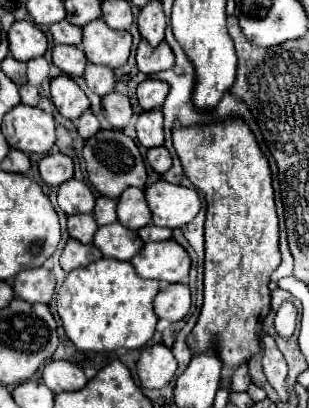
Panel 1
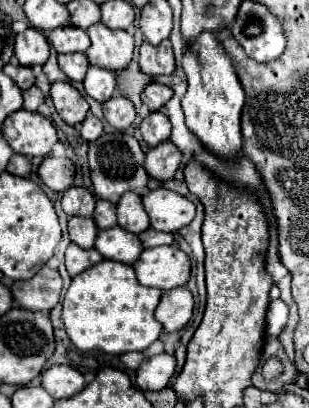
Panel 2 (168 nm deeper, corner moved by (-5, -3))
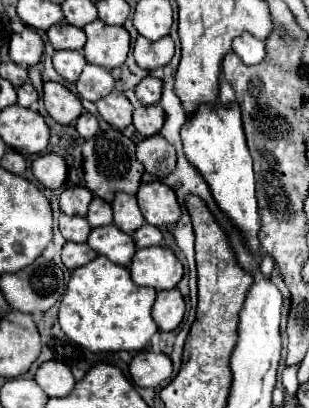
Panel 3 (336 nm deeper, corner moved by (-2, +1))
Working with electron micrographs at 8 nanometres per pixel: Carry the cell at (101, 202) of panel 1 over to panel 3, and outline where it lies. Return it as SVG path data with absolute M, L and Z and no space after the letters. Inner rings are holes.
M94 198L94 200L90 202L86 220L88 220L90 224L110 224L110 222L112 222L112 206L110 206L106 200Z

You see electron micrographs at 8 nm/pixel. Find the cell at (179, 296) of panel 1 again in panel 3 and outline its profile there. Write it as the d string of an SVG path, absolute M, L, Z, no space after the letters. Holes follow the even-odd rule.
M174 288L174 290L158 292L156 302L152 306L152 318L156 320L160 330L170 332L170 330L174 330L182 322L184 310L186 310L184 296L180 294L178 288Z

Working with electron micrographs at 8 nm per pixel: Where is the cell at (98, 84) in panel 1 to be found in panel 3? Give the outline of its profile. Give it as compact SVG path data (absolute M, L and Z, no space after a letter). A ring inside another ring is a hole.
M86 64L86 68L82 70L76 82L76 88L82 98L96 102L114 90L114 78L108 68Z

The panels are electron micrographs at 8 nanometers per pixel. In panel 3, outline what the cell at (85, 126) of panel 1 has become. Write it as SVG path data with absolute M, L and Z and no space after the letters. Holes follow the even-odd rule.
M82 110L78 122L76 122L76 130L80 132L82 138L90 138L98 132L98 118L86 110Z

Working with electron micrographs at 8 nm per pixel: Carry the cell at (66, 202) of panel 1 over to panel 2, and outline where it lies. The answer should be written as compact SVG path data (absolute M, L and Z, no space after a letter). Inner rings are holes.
M69 188L65 190L63 194L63 210L67 216L85 216L85 218L91 218L93 216L93 210L95 210L95 198L93 194L87 190L87 188Z

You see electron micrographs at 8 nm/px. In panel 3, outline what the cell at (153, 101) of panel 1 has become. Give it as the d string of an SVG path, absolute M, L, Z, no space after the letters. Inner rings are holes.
M146 76L138 82L136 96L142 104L158 104L158 100L162 96L162 86L164 86L162 80L158 80L154 76Z

